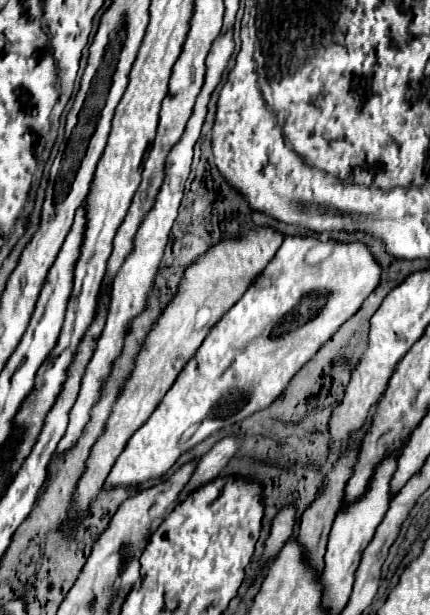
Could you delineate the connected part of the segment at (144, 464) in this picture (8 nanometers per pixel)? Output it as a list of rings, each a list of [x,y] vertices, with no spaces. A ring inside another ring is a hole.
[[[287,236],[275,258],[247,288],[245,296],[241,296],[241,300],[217,322],[217,326],[213,326],[211,334],[181,370],[175,384],[163,396],[149,420],[131,436],[129,444],[109,472],[105,486],[113,490],[161,478],[171,470],[181,454],[189,452],[213,432],[267,408],[285,390],[295,372],[311,360],[313,354],[337,332],[337,328],[361,308],[379,282],[381,264],[363,242],[345,244],[335,240],[321,242],[309,236]]]

